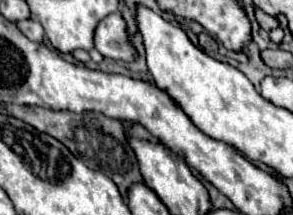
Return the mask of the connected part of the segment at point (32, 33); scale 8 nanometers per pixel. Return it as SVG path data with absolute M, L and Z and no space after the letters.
M30 18L28 20L20 20L20 22L16 22L16 26L28 40L44 42L44 30L42 30L42 26L36 20L30 20Z

